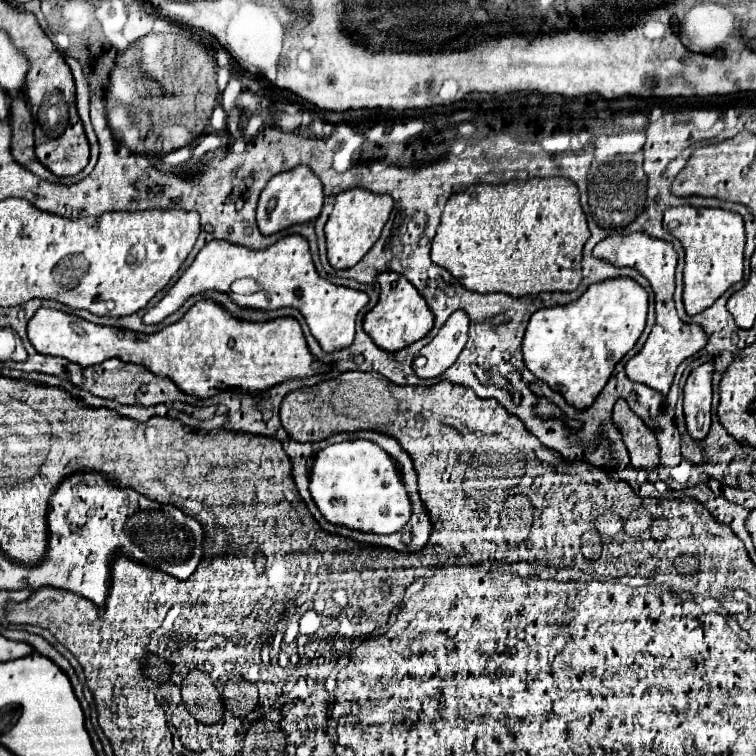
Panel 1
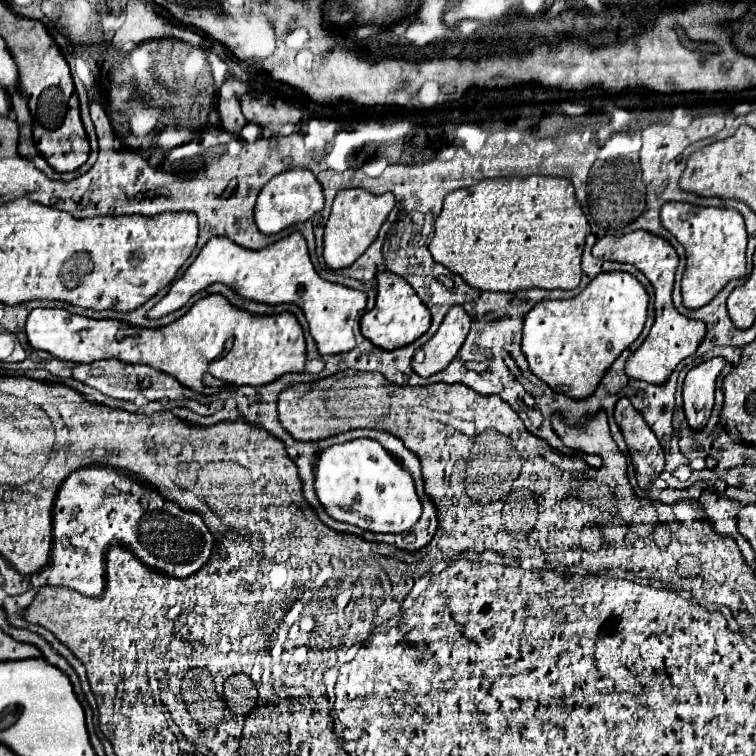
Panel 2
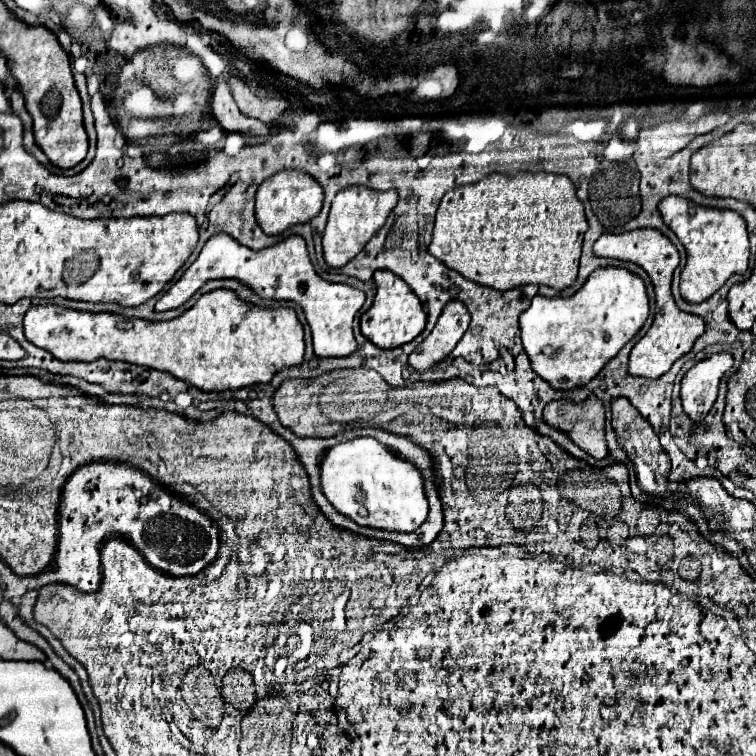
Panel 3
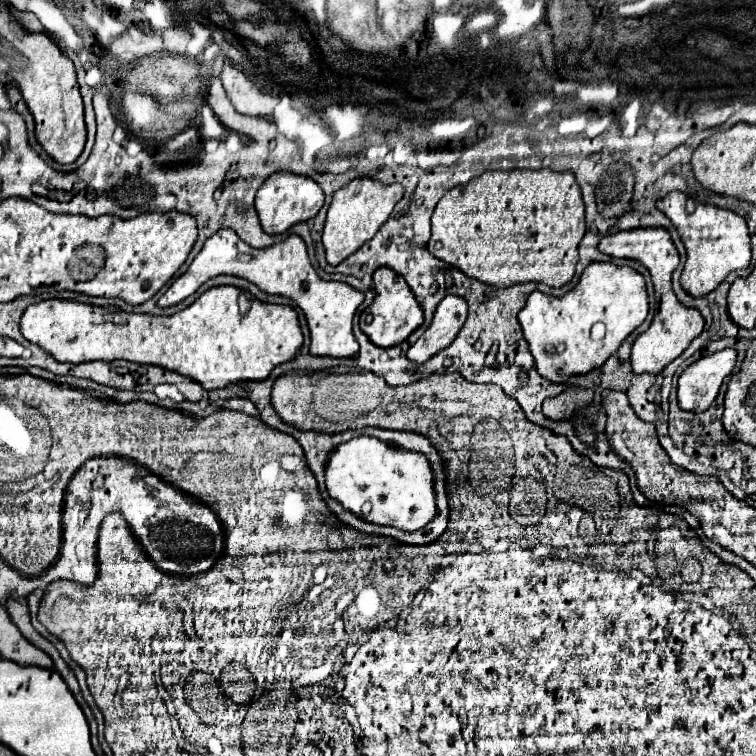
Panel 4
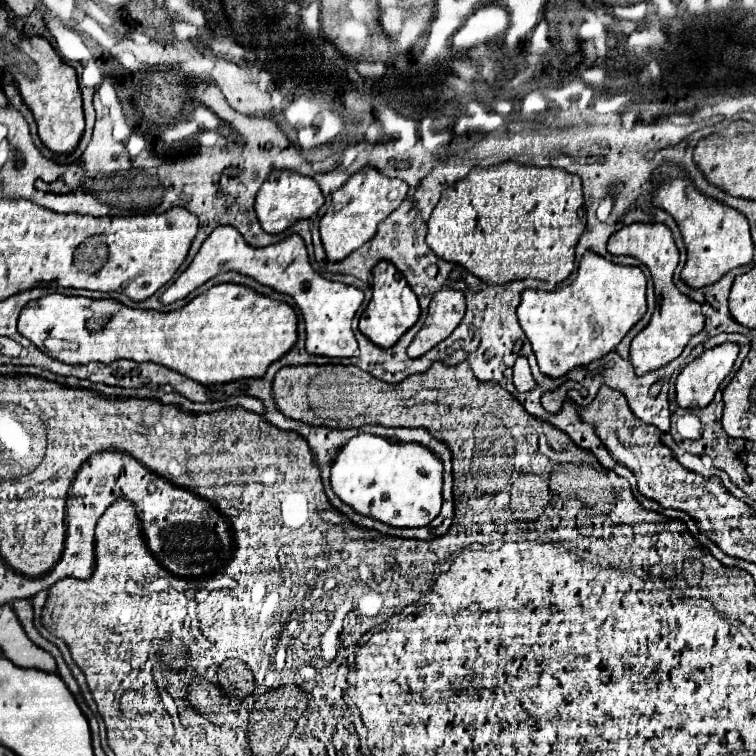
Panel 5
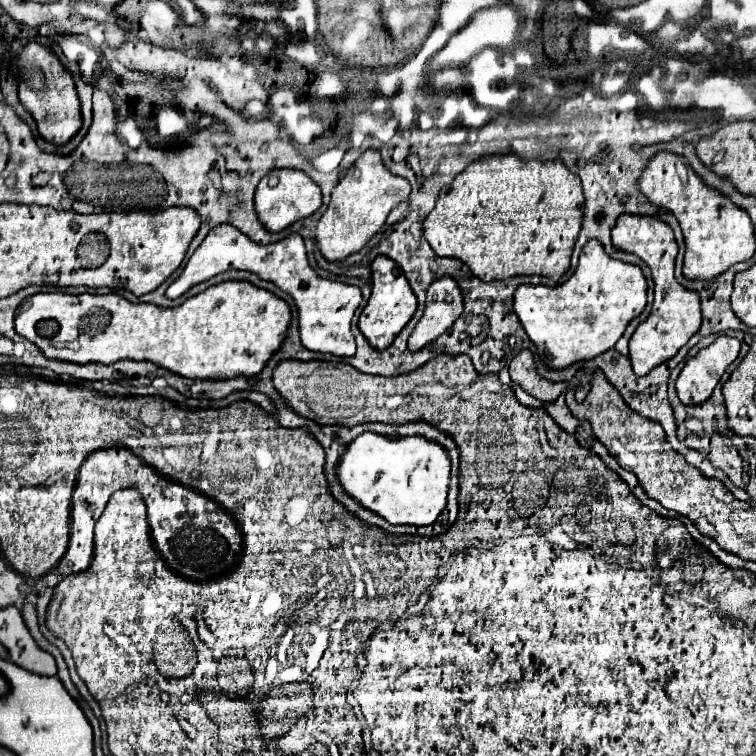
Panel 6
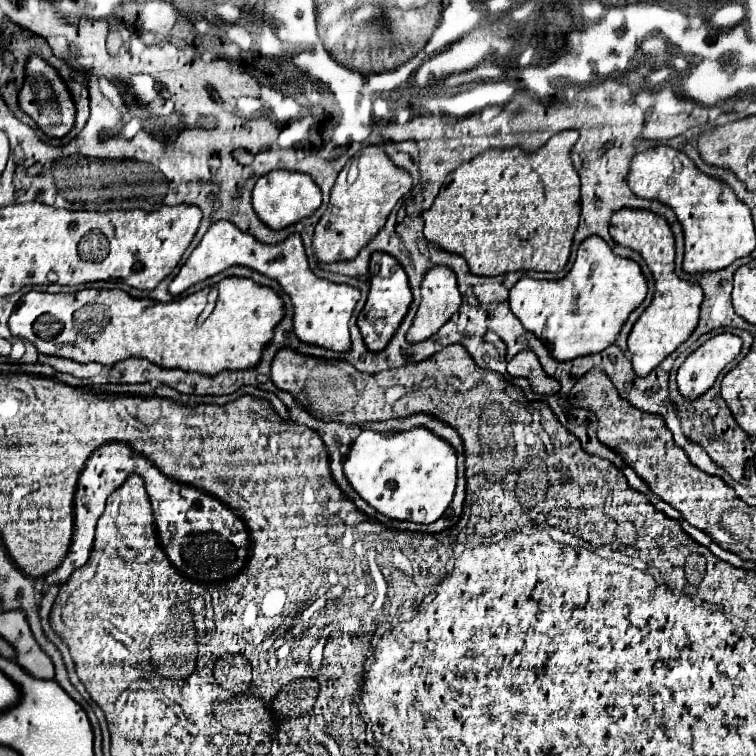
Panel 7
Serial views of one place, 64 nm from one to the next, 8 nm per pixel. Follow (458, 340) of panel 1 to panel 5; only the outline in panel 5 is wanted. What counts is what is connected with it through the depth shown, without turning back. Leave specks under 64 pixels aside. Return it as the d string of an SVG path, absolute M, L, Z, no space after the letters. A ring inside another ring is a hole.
M448 286L436 290L426 314L426 322L408 346L408 356L418 358L430 348L434 348L440 340L448 338L456 324L460 324L460 320L464 318L464 310L466 304L460 290Z

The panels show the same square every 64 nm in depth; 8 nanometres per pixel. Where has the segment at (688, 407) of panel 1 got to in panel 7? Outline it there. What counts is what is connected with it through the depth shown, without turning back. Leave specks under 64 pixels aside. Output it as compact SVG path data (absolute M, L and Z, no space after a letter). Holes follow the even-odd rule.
M716 334L700 348L696 348L678 370L678 390L688 400L704 394L720 374L742 350L742 338L736 334Z

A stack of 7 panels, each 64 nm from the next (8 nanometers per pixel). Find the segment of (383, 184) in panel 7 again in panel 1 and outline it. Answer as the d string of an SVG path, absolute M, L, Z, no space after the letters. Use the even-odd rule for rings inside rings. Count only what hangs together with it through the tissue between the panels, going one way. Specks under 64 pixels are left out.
M352 188L344 190L334 200L334 210L326 222L326 244L328 244L328 262L332 268L352 268L362 260L362 256L372 248L372 244L378 240L390 212L392 212L394 200L392 196L380 196L374 192L368 192L364 188Z

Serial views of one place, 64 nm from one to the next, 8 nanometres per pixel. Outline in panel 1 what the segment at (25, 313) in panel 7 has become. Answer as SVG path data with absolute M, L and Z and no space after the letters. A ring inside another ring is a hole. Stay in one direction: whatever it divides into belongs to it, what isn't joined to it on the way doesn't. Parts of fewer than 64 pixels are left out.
M214 300L196 302L178 322L154 334L120 330L92 324L74 314L40 308L28 322L28 338L36 352L66 358L80 366L94 366L108 358L120 358L146 366L158 376L174 380L186 394L210 398L222 390L262 392L286 378L306 378L322 370L312 370L312 354L306 346L300 324L286 316L268 322L246 322L234 318Z

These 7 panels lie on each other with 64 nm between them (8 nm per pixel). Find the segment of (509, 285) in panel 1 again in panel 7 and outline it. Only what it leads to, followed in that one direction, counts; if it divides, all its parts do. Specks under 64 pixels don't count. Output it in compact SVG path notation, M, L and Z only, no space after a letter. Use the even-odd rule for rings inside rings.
M564 130L564 132L558 132L556 136L552 136L542 148L526 154L520 146L514 146L514 148L490 148L486 150L484 154L472 158L470 162L464 162L460 164L452 176L450 176L450 182L446 186L440 188L432 208L428 208L422 218L424 218L424 236L438 244L440 248L448 250L448 252L454 252L454 254L460 254L468 266L470 266L470 272L472 274L480 274L480 276L496 276L496 274L504 274L504 272L516 272L516 270L540 270L540 272L560 272L568 258L570 258L570 248L572 248L572 236L576 232L576 226L578 226L578 216L580 216L580 178L578 178L578 172L574 170L574 164L572 164L572 146L576 144L578 140L578 132L576 130Z

